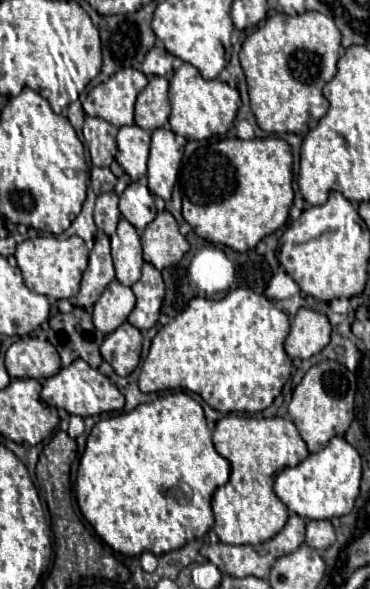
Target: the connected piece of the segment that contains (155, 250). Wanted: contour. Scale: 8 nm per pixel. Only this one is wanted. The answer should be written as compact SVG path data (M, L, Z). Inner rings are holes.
M169 211L159 213L141 233L143 259L155 265L159 271L171 267L183 259L189 251L187 239L179 233L177 221Z

